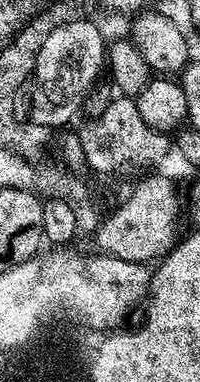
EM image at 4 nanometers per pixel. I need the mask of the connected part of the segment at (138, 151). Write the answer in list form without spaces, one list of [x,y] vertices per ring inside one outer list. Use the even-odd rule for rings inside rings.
[[[116,97],[109,104],[109,108],[101,113],[101,116],[90,119],[88,126],[82,128],[80,133],[81,144],[84,145],[85,160],[87,166],[95,169],[99,174],[109,174],[113,170],[119,170],[122,166],[151,166],[159,162],[167,154],[167,149],[172,149],[173,142],[162,130],[154,130],[145,120],[141,120],[141,112],[137,112],[137,104],[130,97]]]

